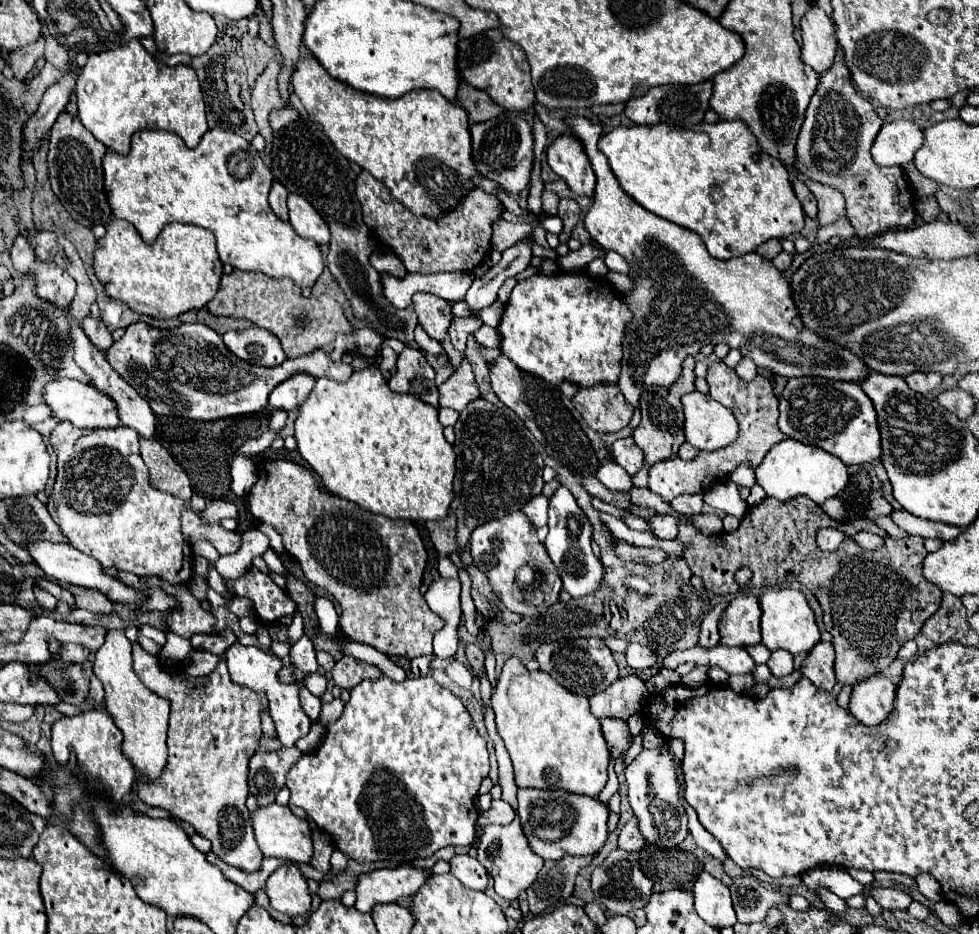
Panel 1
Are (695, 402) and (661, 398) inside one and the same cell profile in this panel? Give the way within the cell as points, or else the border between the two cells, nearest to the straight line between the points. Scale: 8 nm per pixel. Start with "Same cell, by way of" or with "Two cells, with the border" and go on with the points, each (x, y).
Two cells, with the border (686, 442), (686, 438), (684, 435), (684, 410), (681, 398), (684, 395), (693, 393), (697, 390)

